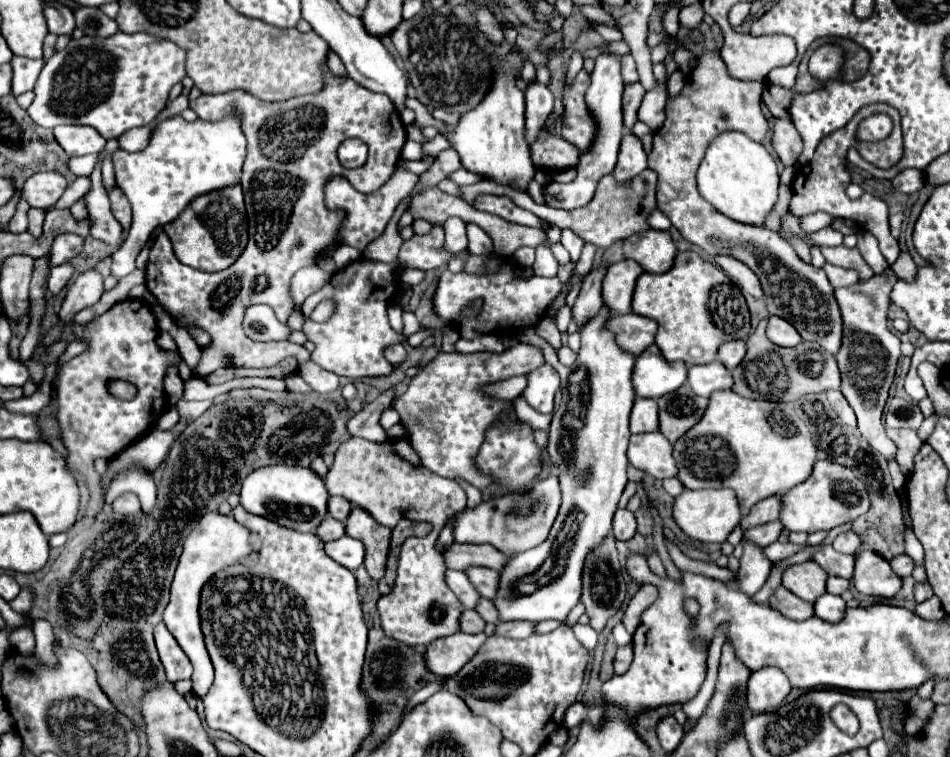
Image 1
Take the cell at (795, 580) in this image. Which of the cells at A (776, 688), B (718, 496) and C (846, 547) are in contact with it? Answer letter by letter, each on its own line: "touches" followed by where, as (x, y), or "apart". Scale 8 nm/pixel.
A: apart
B: apart
C: apart

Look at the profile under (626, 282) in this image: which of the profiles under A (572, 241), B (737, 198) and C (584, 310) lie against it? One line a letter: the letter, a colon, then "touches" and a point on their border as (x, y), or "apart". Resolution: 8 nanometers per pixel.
A: apart
B: apart
C: touches (601, 286)

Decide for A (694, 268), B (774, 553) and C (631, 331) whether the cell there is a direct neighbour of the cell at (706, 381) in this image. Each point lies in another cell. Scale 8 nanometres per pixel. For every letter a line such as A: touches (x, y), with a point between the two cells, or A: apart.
A: touches (702, 363)
B: apart
C: apart

